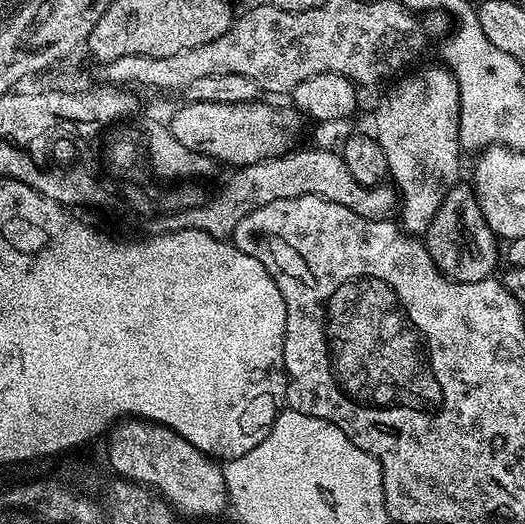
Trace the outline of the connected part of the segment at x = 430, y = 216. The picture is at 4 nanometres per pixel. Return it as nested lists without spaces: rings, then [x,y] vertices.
[[[447,67],[420,68],[401,75],[396,85],[385,94],[376,108],[376,141],[386,153],[388,174],[398,193],[398,223],[410,236],[423,237],[434,222],[442,202],[453,188],[457,187],[460,176],[460,95],[456,77]]]

